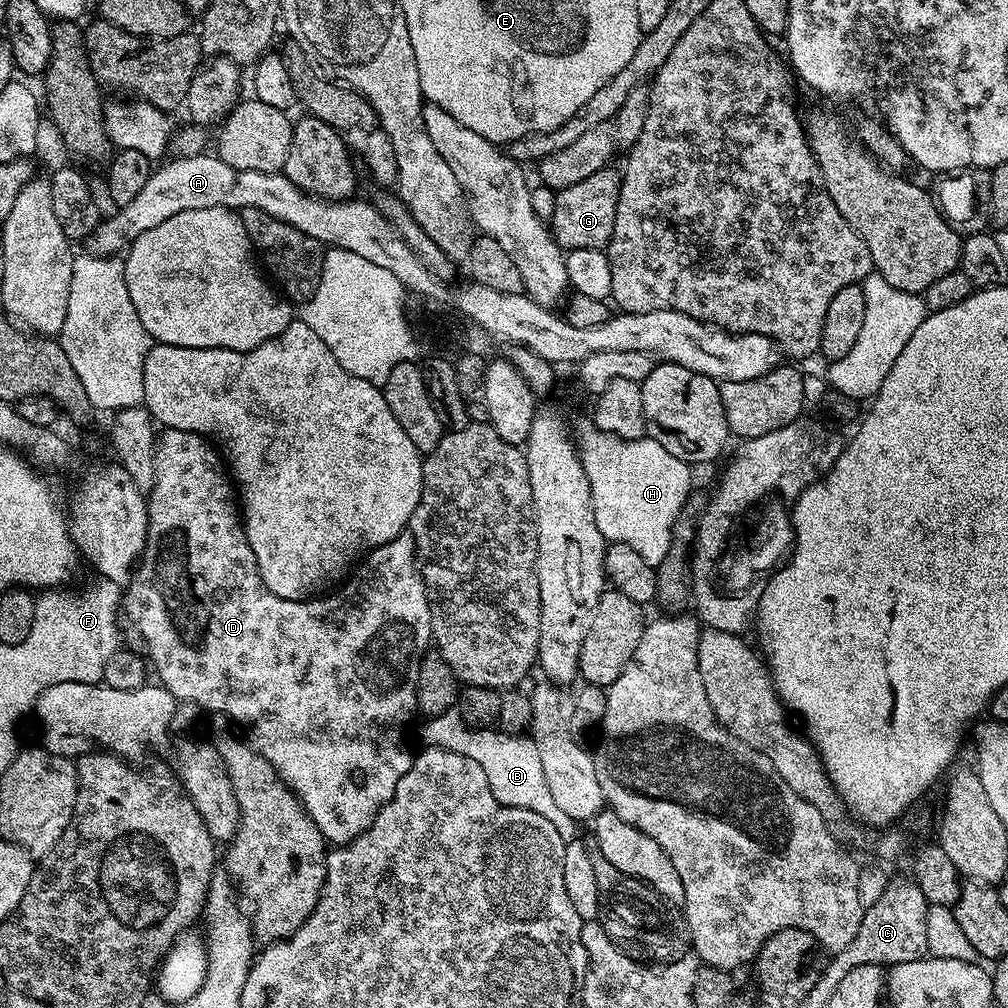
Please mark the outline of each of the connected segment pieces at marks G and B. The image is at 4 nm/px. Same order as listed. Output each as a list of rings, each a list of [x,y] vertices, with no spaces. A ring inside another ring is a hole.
[[[612,166],[603,168],[598,170],[598,174],[590,174],[590,178],[585,178],[575,186],[566,186],[557,191],[554,212],[550,217],[550,231],[560,249],[568,252],[607,249],[614,234],[614,214],[618,210],[620,193],[621,173],[614,169]]]
[[[455,711],[444,712],[435,717],[434,723],[428,722],[424,728],[424,744],[439,745],[446,750],[454,750],[466,758],[474,758],[486,770],[486,782],[490,782],[490,790],[494,798],[507,808],[525,808],[534,810],[534,814],[542,814],[542,818],[550,818],[554,822],[554,830],[562,834],[564,841],[577,839],[577,821],[570,818],[570,814],[558,810],[554,797],[550,795],[550,786],[546,786],[546,773],[542,770],[542,758],[538,758],[538,750],[534,742],[527,735],[513,734],[503,730],[491,728],[477,728],[475,730],[464,726],[456,728],[458,716]]]

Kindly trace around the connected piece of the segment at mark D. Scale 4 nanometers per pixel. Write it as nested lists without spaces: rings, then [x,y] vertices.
[[[164,428],[156,438],[156,477],[154,478],[154,486],[151,492],[146,496],[148,502],[148,537],[146,538],[146,546],[144,554],[140,557],[132,574],[132,579],[126,585],[127,599],[136,600],[136,628],[140,631],[140,636],[144,639],[144,644],[148,647],[148,652],[152,655],[150,664],[156,667],[156,672],[160,675],[159,683],[169,692],[171,696],[176,697],[180,702],[194,702],[202,710],[219,710],[228,717],[229,721],[235,722],[237,725],[245,724],[252,731],[250,735],[250,743],[258,754],[262,754],[262,758],[266,758],[266,762],[270,762],[270,766],[274,766],[274,770],[286,782],[286,786],[293,792],[299,800],[304,803],[304,809],[310,814],[310,818],[318,826],[318,830],[324,835],[325,841],[329,845],[339,846],[341,844],[349,844],[354,838],[360,835],[372,825],[374,818],[379,814],[381,806],[386,802],[390,802],[390,798],[394,798],[394,790],[398,790],[398,782],[406,774],[406,770],[410,770],[414,756],[404,745],[404,727],[412,720],[412,712],[417,711],[416,706],[416,679],[418,678],[418,670],[425,656],[428,655],[433,647],[432,643],[432,627],[430,626],[430,606],[428,605],[428,595],[424,589],[424,580],[420,577],[420,565],[416,558],[416,539],[410,534],[401,534],[395,536],[390,542],[386,542],[382,546],[372,549],[359,561],[358,567],[347,577],[346,583],[339,590],[333,591],[331,594],[321,595],[319,598],[310,600],[287,600],[286,598],[278,598],[278,594],[274,594],[266,586],[266,582],[262,582],[262,574],[256,566],[254,558],[254,550],[250,550],[250,542],[244,533],[244,522],[242,512],[239,507],[236,508],[232,503],[237,503],[238,496],[234,491],[233,481],[230,479],[229,473],[226,471],[225,461],[222,459],[221,453],[204,437],[187,432],[186,430],[174,430],[173,428]]]

